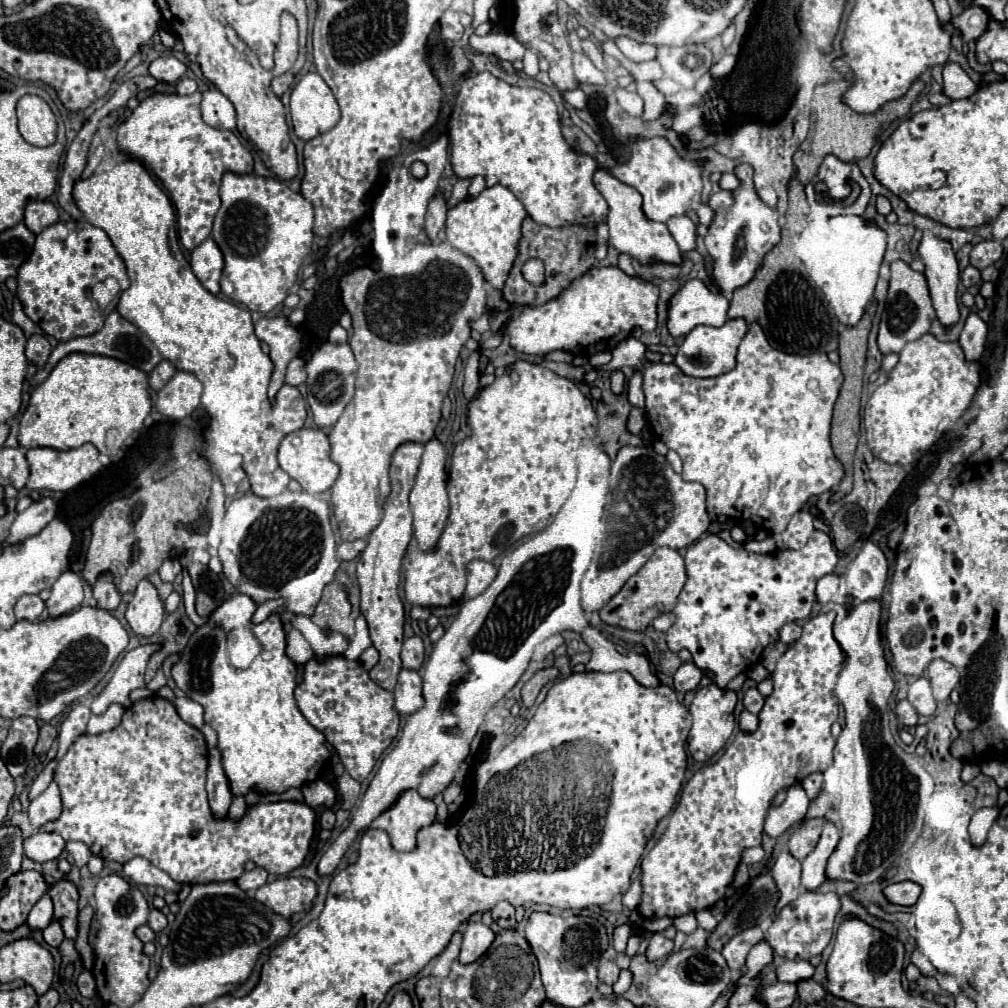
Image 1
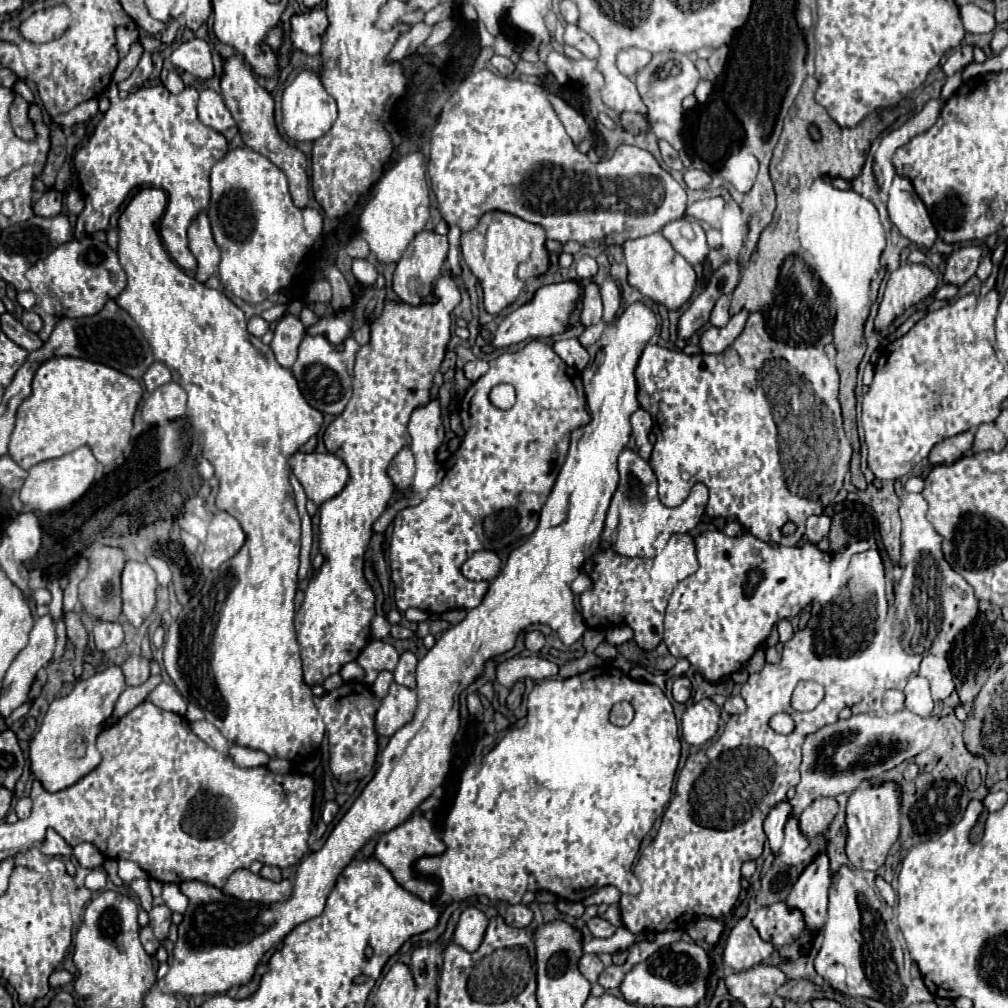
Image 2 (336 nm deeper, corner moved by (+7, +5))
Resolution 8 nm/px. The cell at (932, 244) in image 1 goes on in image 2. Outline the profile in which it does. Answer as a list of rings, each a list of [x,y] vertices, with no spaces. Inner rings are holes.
[[[893,178],[889,192],[889,218],[899,228],[899,232],[915,242],[921,250],[929,250],[935,244],[937,230],[909,178]]]

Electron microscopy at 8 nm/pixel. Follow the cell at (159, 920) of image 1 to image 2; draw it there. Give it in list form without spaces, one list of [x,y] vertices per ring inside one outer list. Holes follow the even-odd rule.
[[[153,906],[149,912],[149,926],[159,940],[165,940],[171,926],[171,910],[167,906]]]

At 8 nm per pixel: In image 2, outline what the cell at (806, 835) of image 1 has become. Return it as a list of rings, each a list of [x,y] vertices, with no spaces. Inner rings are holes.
[[[817,798],[817,802],[809,804],[799,816],[799,828],[801,828],[803,836],[813,840],[821,832],[825,832],[831,824],[833,816],[837,814],[837,810],[839,810],[839,806],[833,798]]]

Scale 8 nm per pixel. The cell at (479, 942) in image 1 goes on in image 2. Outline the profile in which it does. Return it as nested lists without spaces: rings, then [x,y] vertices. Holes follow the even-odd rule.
[[[473,906],[465,908],[461,912],[461,918],[459,918],[457,926],[455,926],[453,942],[457,946],[465,948],[467,952],[475,952],[479,948],[483,936],[485,936],[487,924],[489,924],[489,920],[487,920],[487,916],[481,910],[477,910]]]

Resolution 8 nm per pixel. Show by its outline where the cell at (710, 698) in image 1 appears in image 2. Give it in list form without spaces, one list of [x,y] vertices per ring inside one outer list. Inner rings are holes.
[[[703,698],[691,704],[681,718],[683,740],[691,746],[701,746],[709,742],[719,728],[719,710],[721,708],[711,698]]]

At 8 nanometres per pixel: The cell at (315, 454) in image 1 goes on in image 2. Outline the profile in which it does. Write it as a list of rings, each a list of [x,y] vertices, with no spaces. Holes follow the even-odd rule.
[[[295,452],[289,458],[289,466],[301,482],[309,500],[321,506],[325,500],[337,496],[349,478],[347,466],[333,454],[319,452]]]

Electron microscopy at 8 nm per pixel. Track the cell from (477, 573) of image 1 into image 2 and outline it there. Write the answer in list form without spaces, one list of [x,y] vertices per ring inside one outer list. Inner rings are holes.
[[[479,550],[461,566],[463,576],[475,582],[491,582],[499,574],[499,570],[501,560],[493,550]]]

